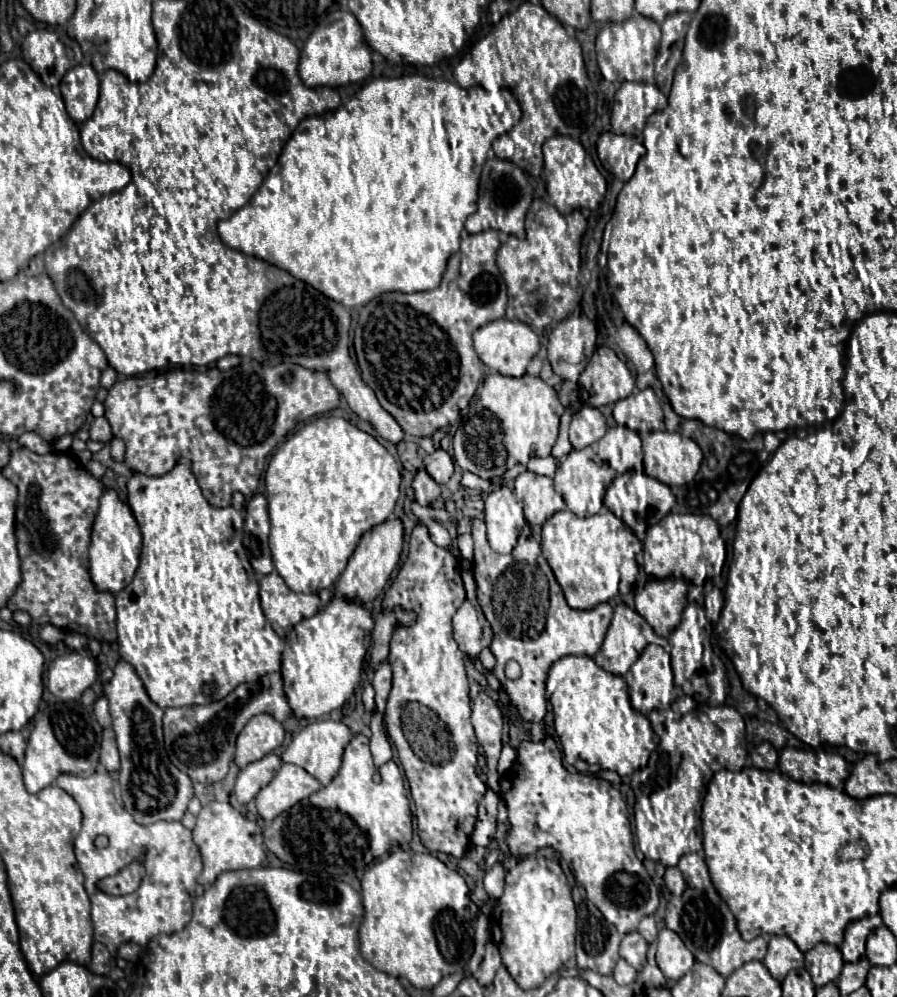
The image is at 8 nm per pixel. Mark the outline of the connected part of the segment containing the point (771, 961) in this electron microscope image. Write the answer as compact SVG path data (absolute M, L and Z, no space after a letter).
M774 935L768 941L768 953L764 957L764 965L768 967L774 979L782 981L786 973L790 973L790 969L804 967L804 953L788 937Z

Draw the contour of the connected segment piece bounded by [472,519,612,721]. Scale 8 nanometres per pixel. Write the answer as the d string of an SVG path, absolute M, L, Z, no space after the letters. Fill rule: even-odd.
M472 521L472 537L476 553L472 571L478 585L478 603L492 627L490 651L496 657L494 675L506 689L522 719L542 721L546 715L544 683L550 665L566 655L596 655L612 621L612 607L608 603L600 603L590 611L576 611L568 607L562 589L534 537L522 539L510 555L492 551L486 539L484 521ZM510 659L518 661L522 667L522 675L516 681L510 681L504 675L504 665Z

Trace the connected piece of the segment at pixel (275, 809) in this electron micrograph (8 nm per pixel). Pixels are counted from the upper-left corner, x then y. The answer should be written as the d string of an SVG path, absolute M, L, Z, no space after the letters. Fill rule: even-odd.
M284 763L276 777L256 795L256 809L260 817L270 823L298 801L316 793L320 787L320 781L306 773L302 767Z

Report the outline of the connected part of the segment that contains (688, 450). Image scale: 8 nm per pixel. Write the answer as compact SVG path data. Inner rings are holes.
M670 431L649 432L644 437L638 433L638 437L642 443L642 469L630 469L630 471L645 472L650 477L662 481L664 485L668 485L671 491L673 487L692 483L692 479L698 473L700 463L702 463L702 451L692 439L686 439L686 437L682 437L678 433L670 433Z

